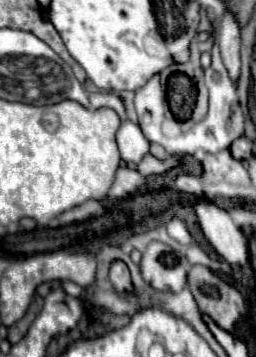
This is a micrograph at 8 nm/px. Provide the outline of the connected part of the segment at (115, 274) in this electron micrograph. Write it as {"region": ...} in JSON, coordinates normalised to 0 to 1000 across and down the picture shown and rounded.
{"region":[[[438,731],[438,742],[430,742],[430,793],[461,821],[500,815],[516,804],[508,765],[500,765],[500,748],[492,748],[484,731]]]}

